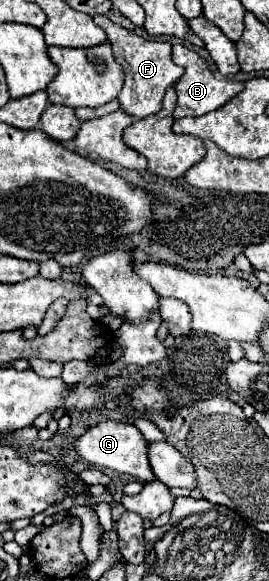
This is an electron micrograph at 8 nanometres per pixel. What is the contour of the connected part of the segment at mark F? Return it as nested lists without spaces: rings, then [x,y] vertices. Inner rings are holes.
[[[93,16],[93,22],[101,26],[113,46],[113,56],[125,72],[125,84],[117,96],[123,112],[135,118],[147,118],[161,110],[161,100],[165,90],[183,76],[183,68],[171,60],[171,44],[157,40],[143,40],[133,32],[113,24],[107,16]]]

